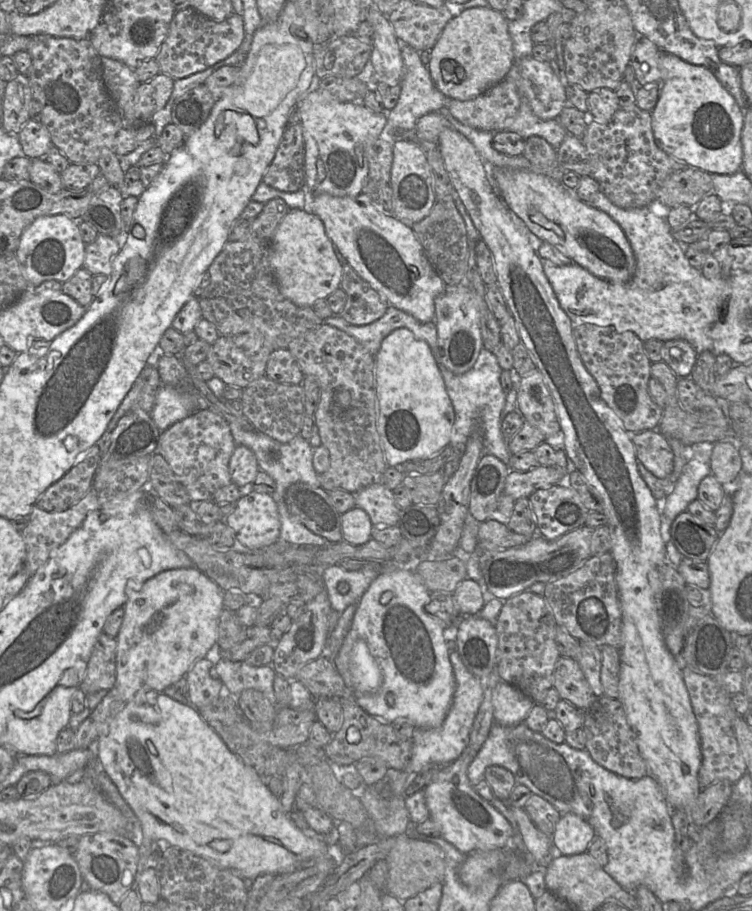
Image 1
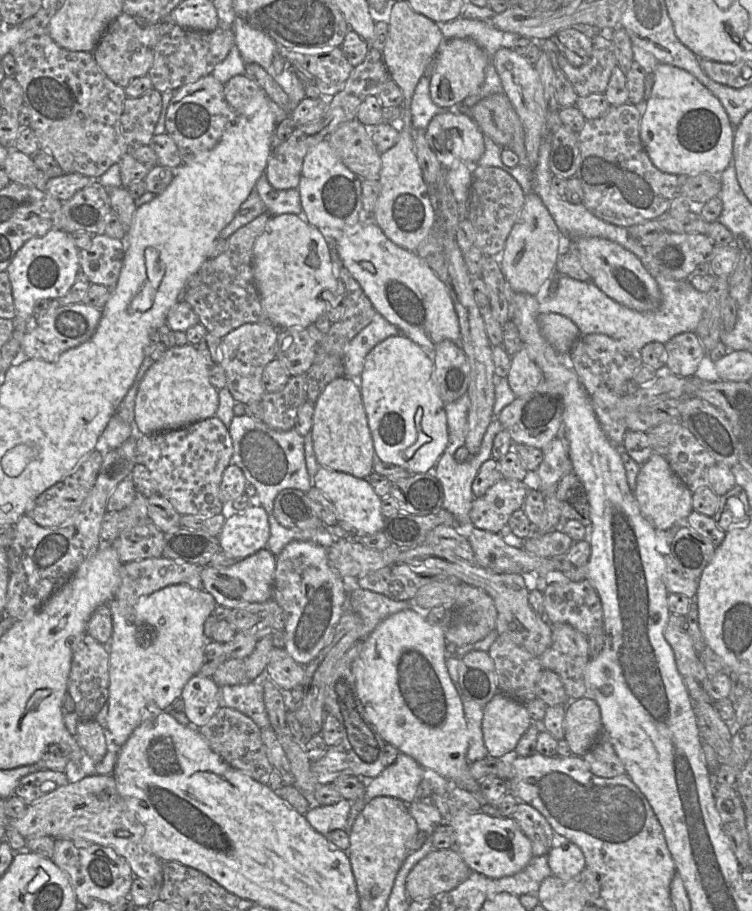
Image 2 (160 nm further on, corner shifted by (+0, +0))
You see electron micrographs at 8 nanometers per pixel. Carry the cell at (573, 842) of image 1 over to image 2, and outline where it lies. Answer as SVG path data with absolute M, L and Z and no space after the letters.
M568 842L550 848L548 866L552 875L566 881L571 879L578 881L578 875L585 868L585 858L576 844Z

